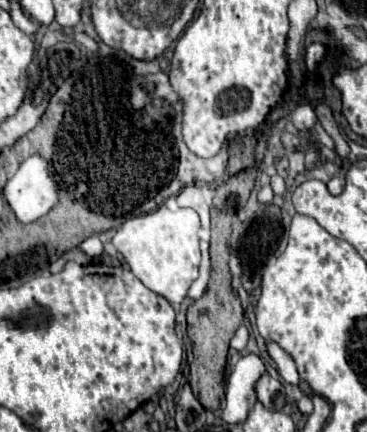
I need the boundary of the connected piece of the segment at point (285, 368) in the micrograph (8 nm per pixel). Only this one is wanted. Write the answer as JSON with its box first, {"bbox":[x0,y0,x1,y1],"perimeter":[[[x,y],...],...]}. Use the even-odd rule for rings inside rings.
{"bbox":[266,342,300,386],"perimeter":[[[268,342],[266,346],[268,346],[268,352],[270,352],[270,356],[272,356],[272,360],[274,360],[276,368],[280,370],[282,380],[284,380],[284,382],[288,382],[288,384],[298,386],[300,376],[298,376],[296,364],[294,364],[294,360],[290,358],[290,354],[286,354],[286,352],[284,352],[278,344],[274,344],[274,342]]]}

